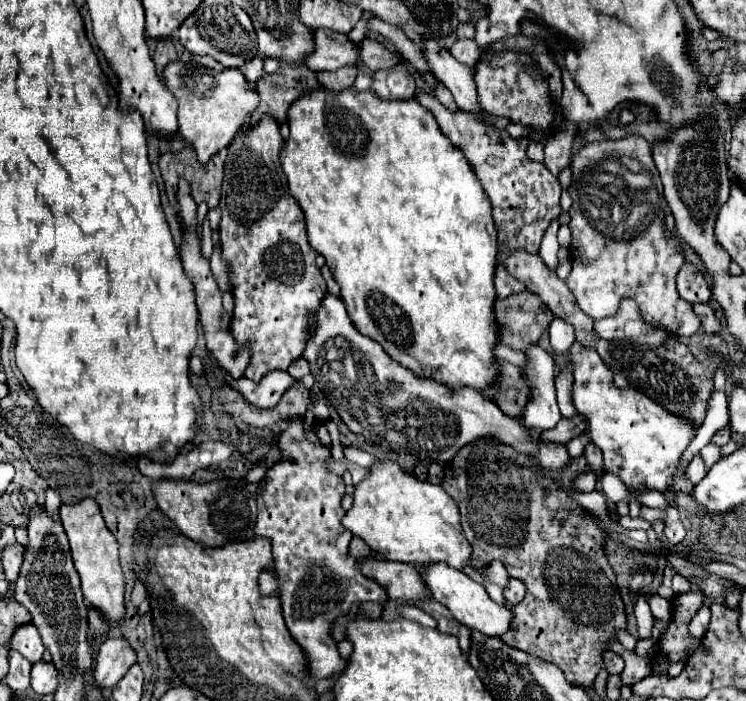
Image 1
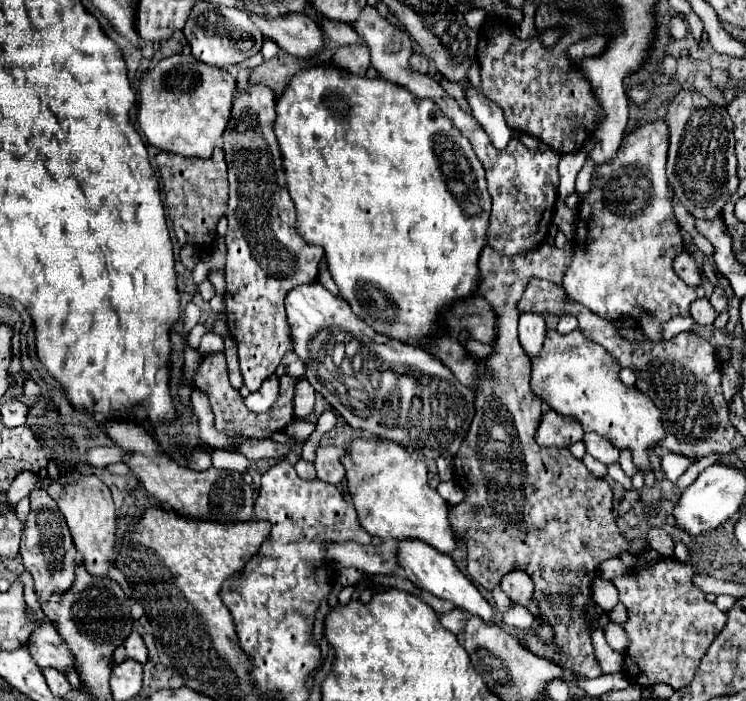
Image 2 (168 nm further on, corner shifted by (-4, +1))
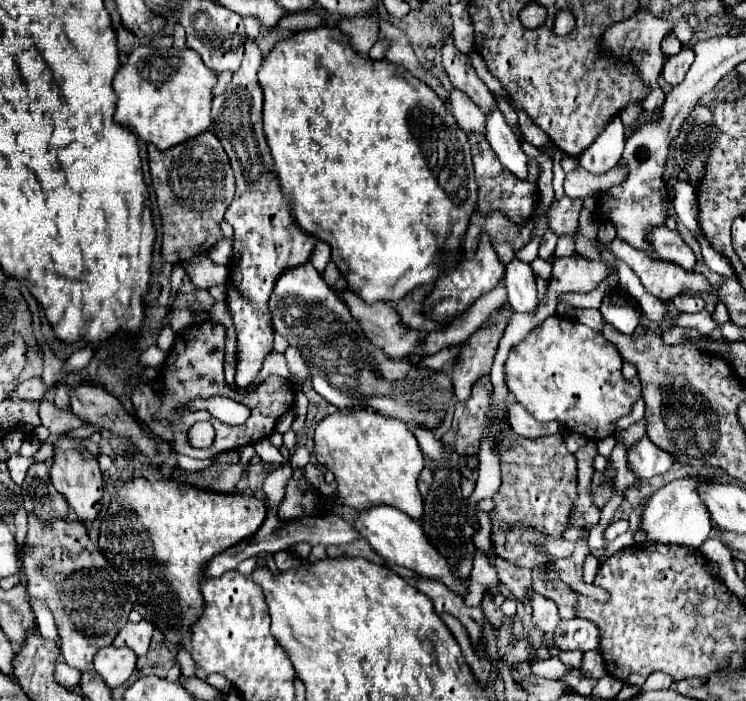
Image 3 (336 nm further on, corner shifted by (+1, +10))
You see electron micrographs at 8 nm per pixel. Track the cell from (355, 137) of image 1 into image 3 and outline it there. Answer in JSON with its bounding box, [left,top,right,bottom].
[258,27,478,303]

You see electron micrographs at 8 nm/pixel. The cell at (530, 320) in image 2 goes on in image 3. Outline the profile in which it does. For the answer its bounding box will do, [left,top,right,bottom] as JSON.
[506,259,538,313]

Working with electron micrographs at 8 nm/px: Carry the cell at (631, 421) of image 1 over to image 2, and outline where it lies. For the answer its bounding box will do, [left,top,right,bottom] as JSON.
[531,330,665,474]

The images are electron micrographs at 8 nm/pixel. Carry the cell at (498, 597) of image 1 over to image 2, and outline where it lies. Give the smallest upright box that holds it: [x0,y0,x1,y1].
[501,604,533,630]

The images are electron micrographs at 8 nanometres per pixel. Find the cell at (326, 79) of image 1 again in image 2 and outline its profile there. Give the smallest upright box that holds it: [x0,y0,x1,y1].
[333,46,369,76]

